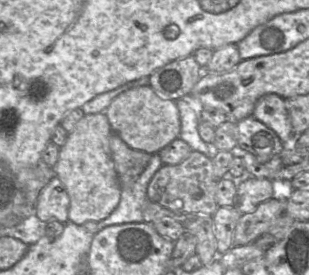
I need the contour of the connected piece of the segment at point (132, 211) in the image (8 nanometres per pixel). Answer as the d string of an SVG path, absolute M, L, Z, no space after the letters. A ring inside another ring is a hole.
M152 154L147 167L140 174L138 179L130 187L123 188L121 192L121 199L116 209L106 219L97 222L99 230L102 230L111 225L143 222L142 206L148 199L147 188L154 174L161 168L161 166L163 166L163 163L160 159L159 154Z

